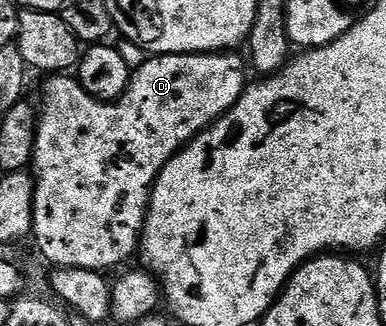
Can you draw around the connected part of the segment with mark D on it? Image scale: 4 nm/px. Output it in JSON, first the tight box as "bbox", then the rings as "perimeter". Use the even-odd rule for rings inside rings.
{"bbox":[31,52,247,272],"perimeter":[[[218,52],[216,54],[159,54],[156,56],[149,56],[143,65],[132,71],[129,87],[123,92],[121,98],[117,98],[114,102],[101,102],[95,96],[91,96],[83,89],[81,83],[77,81],[76,77],[73,76],[49,76],[44,79],[45,81],[45,91],[41,94],[41,104],[39,103],[39,117],[37,119],[36,127],[36,138],[34,140],[33,156],[31,163],[31,173],[36,181],[37,187],[35,188],[35,200],[33,201],[33,228],[31,231],[32,237],[35,239],[37,237],[37,246],[41,249],[41,254],[50,262],[50,267],[53,268],[63,268],[63,269],[91,269],[97,270],[100,272],[108,272],[107,270],[113,270],[116,266],[124,267],[129,257],[133,253],[138,253],[139,247],[141,245],[141,240],[143,237],[143,231],[145,228],[145,217],[149,211],[149,193],[153,191],[153,186],[157,183],[157,177],[159,172],[165,165],[170,162],[177,153],[179,153],[184,146],[186,146],[192,138],[197,137],[198,134],[201,134],[204,130],[207,129],[212,122],[217,122],[228,110],[235,105],[238,100],[241,99],[241,94],[245,91],[247,85],[247,79],[245,79],[245,66],[247,70],[247,62],[244,57],[240,58],[240,53],[237,52]]]}

